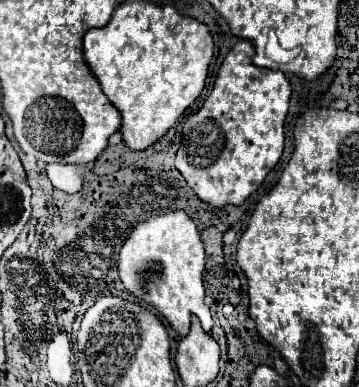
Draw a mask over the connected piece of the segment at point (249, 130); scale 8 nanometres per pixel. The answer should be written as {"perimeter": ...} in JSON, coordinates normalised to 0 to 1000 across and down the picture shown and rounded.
{"perimeter":[[[671,103],[643,124],[604,186],[599,222],[571,269],[510,320],[504,377],[487,403],[487,434],[504,444],[549,512],[599,537],[621,537],[632,527],[671,532],[727,481],[788,398],[788,320],[805,284],[811,222],[788,186],[716,176],[699,160],[705,134],[710,124],[688,103]]]}

